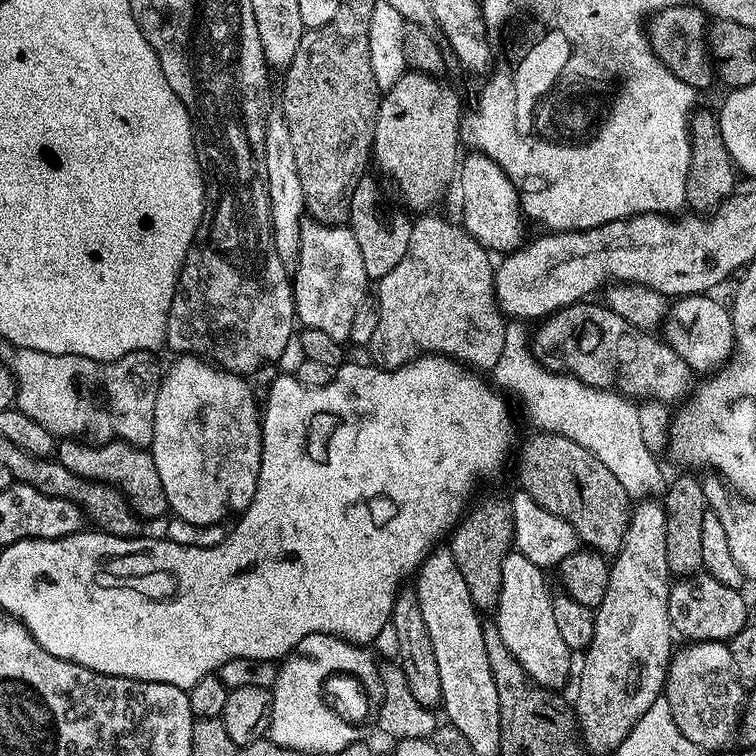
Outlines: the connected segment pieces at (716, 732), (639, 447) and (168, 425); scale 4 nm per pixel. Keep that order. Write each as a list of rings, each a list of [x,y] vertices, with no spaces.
[[[701,640],[688,642],[685,648],[677,647],[672,653],[672,660],[668,664],[668,675],[664,682],[662,696],[669,700],[670,714],[678,730],[686,736],[690,742],[701,750],[707,748],[720,748],[728,738],[737,731],[738,717],[742,711],[742,701],[745,699],[745,689],[740,687],[736,680],[736,671],[732,668],[732,655],[727,643],[719,640]]]
[[[518,318],[505,323],[505,341],[502,344],[501,357],[492,369],[492,375],[495,378],[493,381],[501,389],[518,390],[527,414],[534,420],[539,431],[570,438],[584,449],[590,450],[614,474],[614,478],[621,483],[631,501],[644,502],[648,499],[663,497],[666,491],[666,479],[664,480],[655,453],[649,451],[642,440],[638,404],[615,389],[592,387],[572,373],[548,368],[547,365],[537,360],[532,351],[530,328],[527,328],[525,324],[527,324],[525,321]]]
[[[191,354],[181,355],[179,358],[176,358],[176,361],[172,364],[172,369],[165,371],[163,373],[160,389],[158,390],[158,398],[154,402],[154,438],[152,439],[152,443],[150,445],[150,451],[152,457],[154,458],[154,466],[158,466],[158,478],[162,478],[162,490],[166,490],[166,498],[168,499],[168,507],[170,509],[171,515],[178,519],[186,519],[190,523],[198,524],[198,525],[206,525],[206,524],[219,524],[221,522],[227,521],[226,518],[228,515],[233,512],[233,514],[239,514],[244,512],[249,506],[250,502],[254,498],[254,494],[258,490],[258,470],[260,469],[260,463],[262,462],[262,442],[264,441],[264,433],[262,431],[262,412],[258,407],[258,400],[256,404],[256,396],[252,393],[252,388],[248,385],[249,381],[245,379],[245,377],[237,376],[235,372],[227,372],[225,368],[221,368],[217,366],[215,363],[209,362],[207,359],[193,356]]]

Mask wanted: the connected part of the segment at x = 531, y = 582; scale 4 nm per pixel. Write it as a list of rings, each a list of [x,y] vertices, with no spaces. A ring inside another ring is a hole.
[[[511,551],[502,562],[502,590],[494,613],[496,629],[502,634],[506,650],[520,665],[525,677],[531,683],[545,689],[560,688],[568,680],[572,668],[573,653],[568,651],[566,642],[554,623],[553,593],[548,593],[545,569],[534,566],[530,558],[518,551]]]

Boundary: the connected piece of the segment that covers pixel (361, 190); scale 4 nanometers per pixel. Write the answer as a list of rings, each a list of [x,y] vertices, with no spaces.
[[[361,176],[354,190],[354,198],[350,202],[348,219],[354,238],[358,242],[358,250],[362,250],[362,266],[366,266],[368,279],[379,282],[383,276],[390,274],[390,270],[394,270],[394,266],[398,266],[398,262],[402,262],[402,258],[406,258],[406,246],[412,233],[412,220],[403,207],[395,208],[380,193],[379,186],[370,176]]]

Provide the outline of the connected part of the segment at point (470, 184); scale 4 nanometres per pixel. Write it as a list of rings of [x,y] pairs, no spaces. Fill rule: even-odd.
[[[472,150],[468,157],[461,159],[458,164],[458,184],[460,180],[460,208],[464,211],[462,227],[482,247],[487,248],[489,253],[511,254],[518,248],[523,248],[526,243],[524,236],[525,213],[522,211],[522,196],[517,185],[512,183],[508,174],[500,168],[498,162],[494,162],[492,157],[484,155],[483,151]]]

